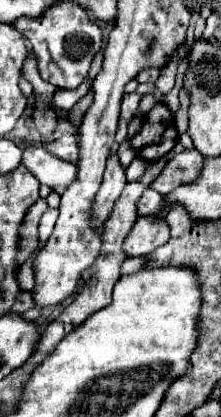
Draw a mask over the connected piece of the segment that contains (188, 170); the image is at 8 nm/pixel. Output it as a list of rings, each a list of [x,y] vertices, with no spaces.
[[[183,134],[179,140],[183,142],[185,150],[175,154],[173,158],[169,158],[165,170],[149,186],[151,190],[155,190],[159,194],[169,194],[169,190],[175,190],[177,186],[181,186],[185,182],[191,182],[191,178],[197,176],[203,166],[203,156],[197,152],[197,148],[189,140],[189,136]]]

